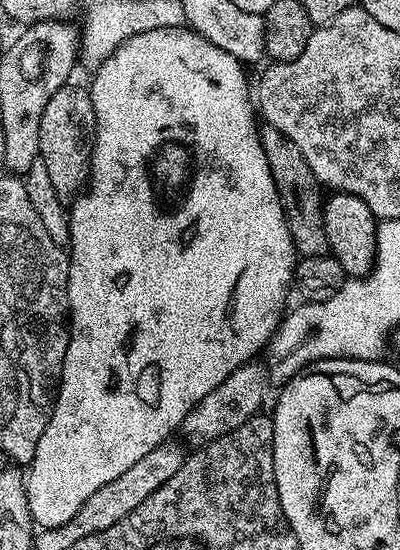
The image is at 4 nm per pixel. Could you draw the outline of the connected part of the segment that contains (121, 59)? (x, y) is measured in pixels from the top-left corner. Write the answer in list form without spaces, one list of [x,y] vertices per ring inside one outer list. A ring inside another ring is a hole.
[[[186,26],[182,28],[151,30],[150,32],[127,38],[92,73],[93,84],[91,83],[89,88],[89,96],[93,100],[97,127],[95,129],[95,143],[91,148],[91,171],[87,190],[82,191],[72,201],[72,204],[74,203],[73,208],[71,204],[67,212],[69,217],[69,243],[67,245],[67,255],[69,257],[69,314],[67,317],[69,321],[69,345],[67,346],[67,354],[63,362],[57,399],[53,401],[53,412],[49,416],[47,430],[43,430],[43,438],[39,438],[39,446],[35,446],[35,454],[31,461],[33,469],[28,469],[27,472],[26,488],[28,490],[29,509],[33,514],[34,525],[38,529],[63,526],[67,522],[75,520],[79,510],[91,498],[91,494],[95,494],[97,490],[107,486],[109,482],[115,482],[123,474],[127,474],[127,470],[131,470],[131,466],[135,466],[135,462],[139,462],[139,458],[144,458],[146,454],[151,454],[151,450],[155,450],[160,444],[166,443],[172,437],[169,435],[172,432],[174,435],[180,429],[183,418],[187,418],[187,414],[191,414],[191,410],[195,405],[203,402],[203,398],[207,398],[207,394],[211,394],[211,390],[215,390],[215,386],[219,386],[219,382],[223,382],[223,378],[227,378],[239,366],[250,363],[256,357],[253,355],[260,348],[262,351],[268,345],[269,341],[273,339],[273,333],[276,332],[277,325],[283,319],[283,313],[287,308],[285,299],[289,296],[289,288],[291,292],[291,285],[295,280],[295,269],[299,257],[289,233],[285,211],[275,186],[275,178],[271,176],[271,166],[267,164],[267,154],[263,152],[263,146],[261,145],[259,116],[255,111],[254,97],[251,95],[251,80],[249,84],[249,80],[245,77],[245,72],[241,68],[244,68],[242,61],[237,60],[223,50],[219,50],[219,46],[215,46],[207,38],[203,38],[200,34],[193,31],[192,28]]]

